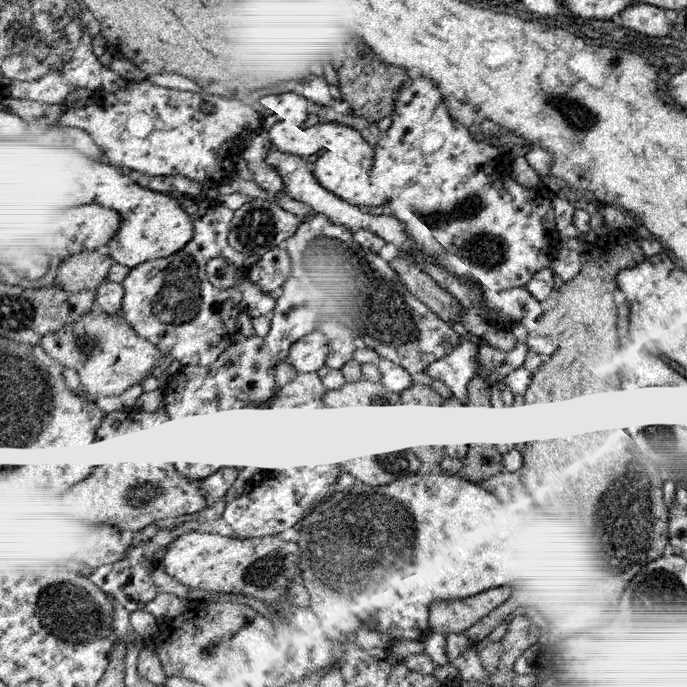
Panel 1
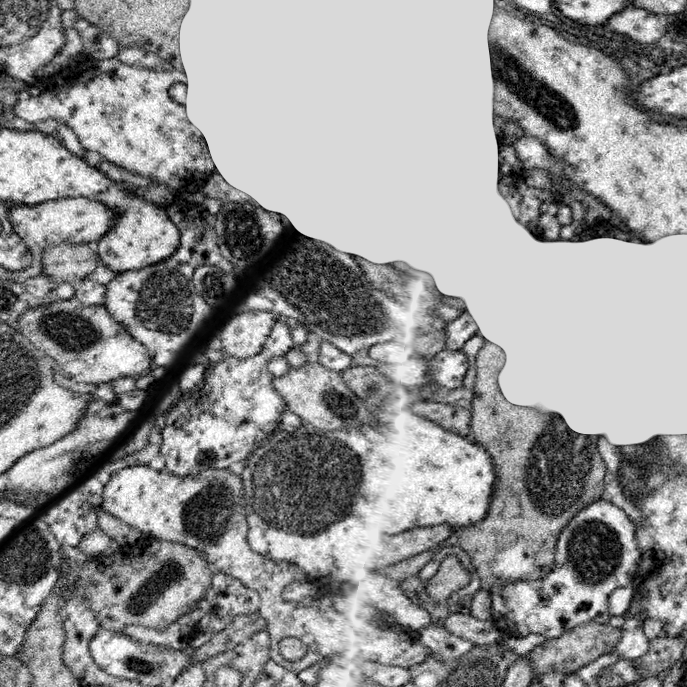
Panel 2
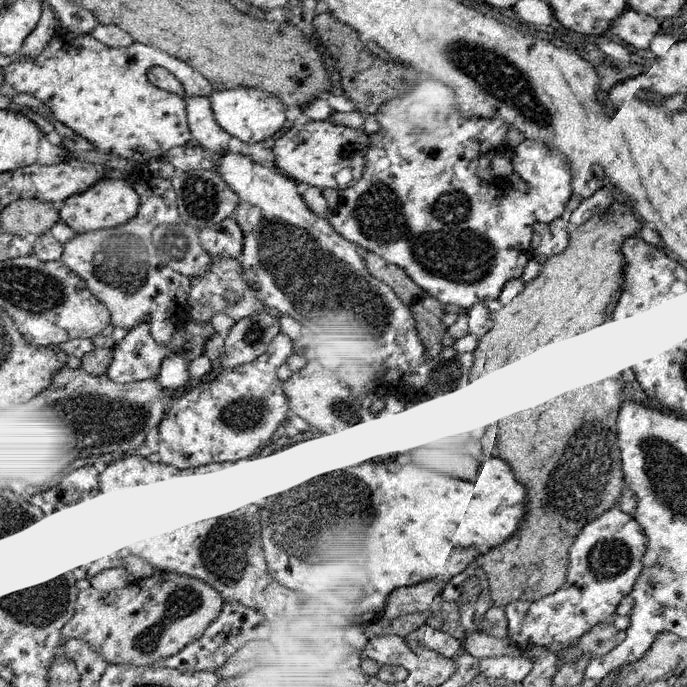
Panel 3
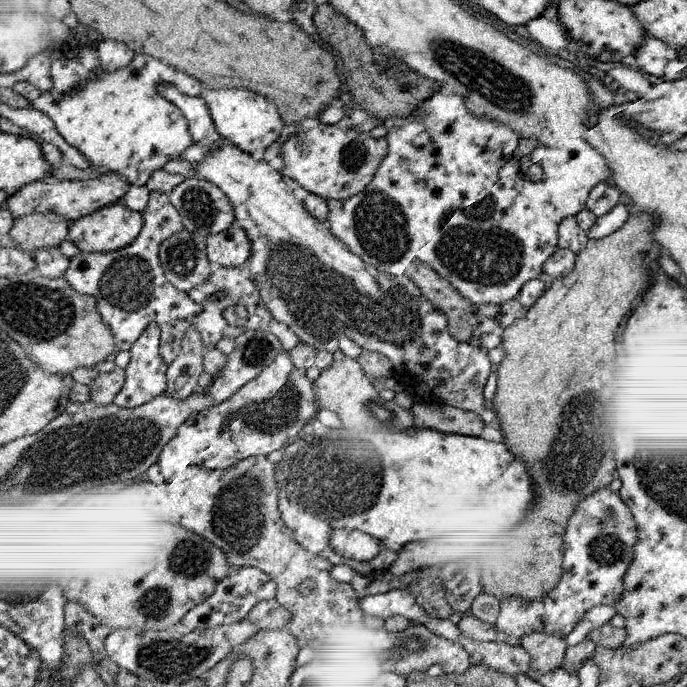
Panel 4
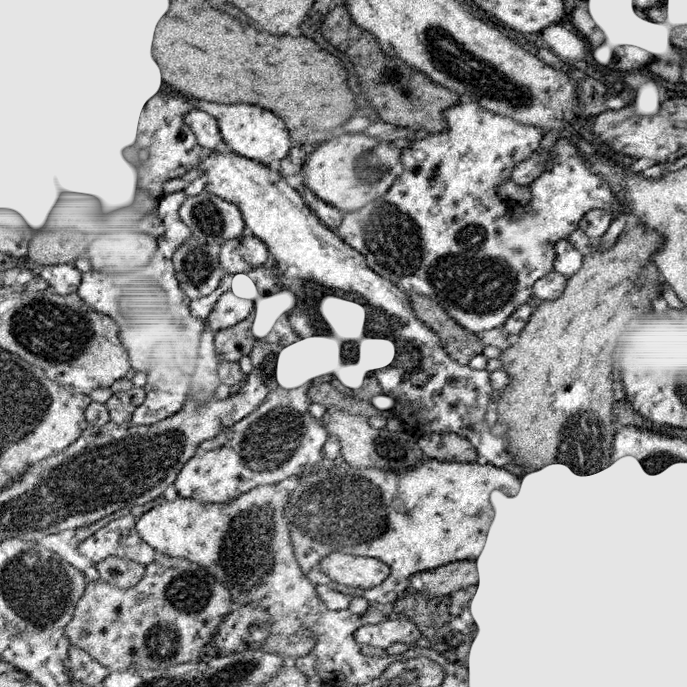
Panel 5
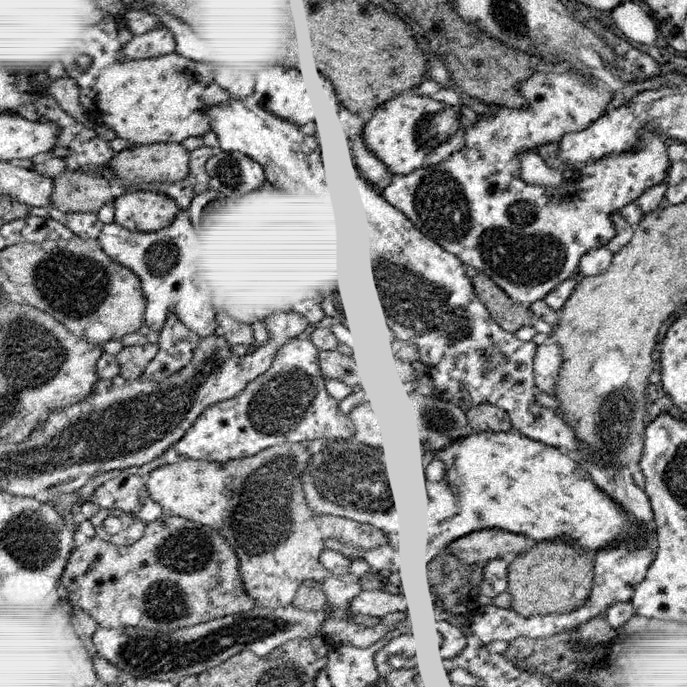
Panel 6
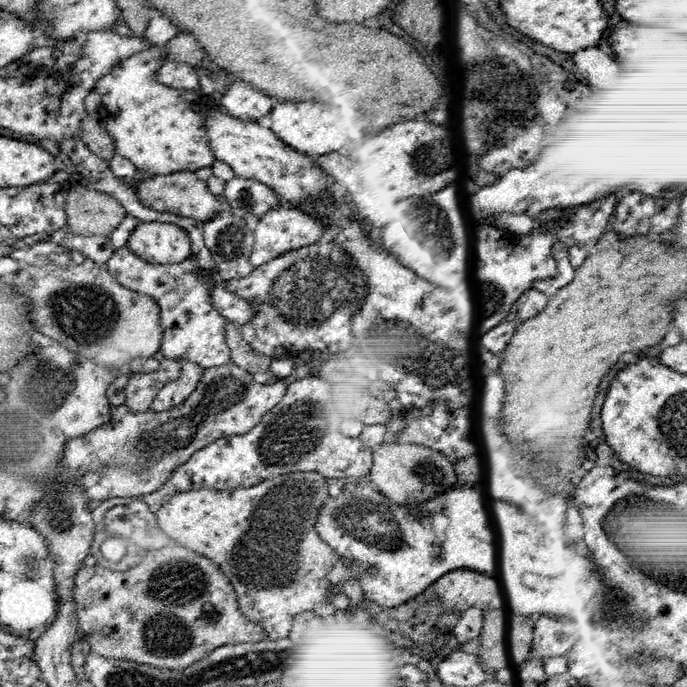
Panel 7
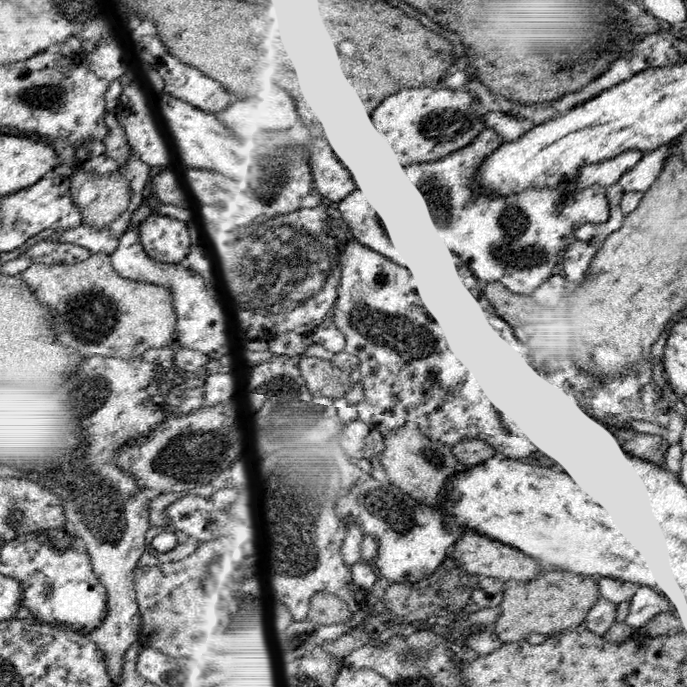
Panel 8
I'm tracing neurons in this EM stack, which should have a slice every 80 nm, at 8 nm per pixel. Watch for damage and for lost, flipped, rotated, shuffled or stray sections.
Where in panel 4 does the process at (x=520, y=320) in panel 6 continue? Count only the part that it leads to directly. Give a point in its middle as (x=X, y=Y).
(x=462, y=314)

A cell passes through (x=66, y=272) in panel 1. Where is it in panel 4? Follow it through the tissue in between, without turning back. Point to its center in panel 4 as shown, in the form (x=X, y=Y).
(x=38, y=232)

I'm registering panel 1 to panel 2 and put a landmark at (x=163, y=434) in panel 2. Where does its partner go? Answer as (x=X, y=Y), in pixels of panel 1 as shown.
(x=224, y=503)

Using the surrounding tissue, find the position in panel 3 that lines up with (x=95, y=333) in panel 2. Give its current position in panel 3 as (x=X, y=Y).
(x=56, y=292)

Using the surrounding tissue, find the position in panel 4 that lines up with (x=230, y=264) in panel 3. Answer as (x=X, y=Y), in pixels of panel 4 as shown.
(x=235, y=280)

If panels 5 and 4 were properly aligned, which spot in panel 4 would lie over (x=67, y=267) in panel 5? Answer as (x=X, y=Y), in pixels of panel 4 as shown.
(x=51, y=246)

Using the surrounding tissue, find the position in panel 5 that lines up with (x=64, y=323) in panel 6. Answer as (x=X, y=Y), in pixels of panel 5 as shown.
(x=49, y=372)

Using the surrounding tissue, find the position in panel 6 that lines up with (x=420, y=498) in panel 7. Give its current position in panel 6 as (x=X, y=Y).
(x=440, y=454)

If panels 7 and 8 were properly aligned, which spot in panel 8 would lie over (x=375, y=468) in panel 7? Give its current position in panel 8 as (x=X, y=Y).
(x=375, y=447)

